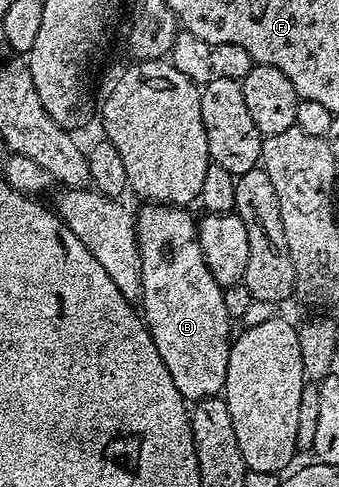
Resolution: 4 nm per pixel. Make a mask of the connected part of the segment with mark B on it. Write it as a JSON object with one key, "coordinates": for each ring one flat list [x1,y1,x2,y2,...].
{"coordinates":[[147,202,135,216,135,237,139,243,141,258,141,315,169,378,173,378,184,400,194,402,220,395,229,370,229,354,233,343,231,324,233,317,225,310,224,288,209,274,201,246,197,239,197,220,191,217,186,207]]}

